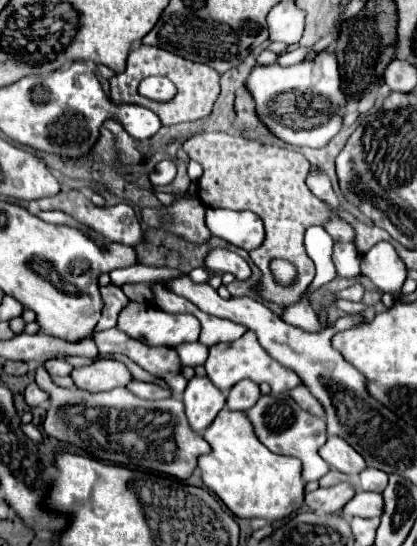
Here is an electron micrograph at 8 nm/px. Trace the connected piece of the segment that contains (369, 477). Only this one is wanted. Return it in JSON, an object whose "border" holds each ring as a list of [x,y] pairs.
{"border":[[[365,468],[359,474],[359,490],[371,490],[371,492],[383,492],[387,484],[387,474],[377,468]]]}

